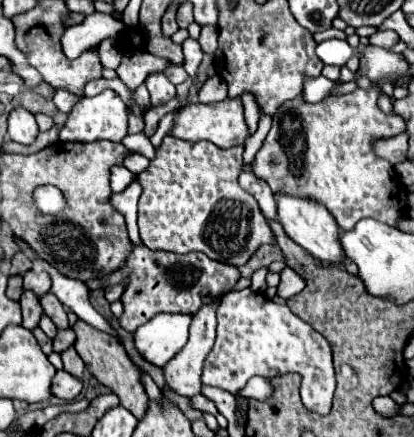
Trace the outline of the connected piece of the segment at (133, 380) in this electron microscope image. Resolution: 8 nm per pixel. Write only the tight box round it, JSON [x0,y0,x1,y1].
[73,321,147,419]

